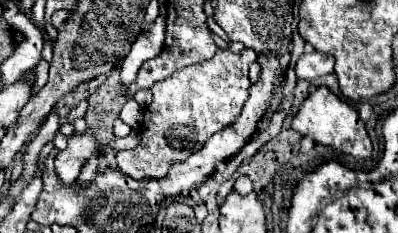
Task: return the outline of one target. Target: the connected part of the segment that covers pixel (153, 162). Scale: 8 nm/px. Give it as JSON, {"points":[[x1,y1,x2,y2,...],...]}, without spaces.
{"points":[[244,48,239,53,230,49,218,49,216,55,200,66,188,66,174,72,162,82,152,86,154,100,144,112,142,142,132,150,116,154,120,170,136,180,140,178,164,178,172,164,182,162,184,156,200,150,204,142,236,122,244,100,248,100,248,66,256,60,256,52]]}

